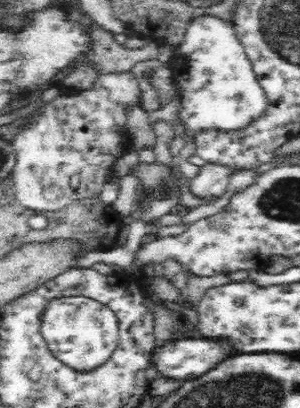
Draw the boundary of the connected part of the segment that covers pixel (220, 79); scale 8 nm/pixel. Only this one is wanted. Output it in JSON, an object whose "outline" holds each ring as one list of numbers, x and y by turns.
{"outline":[[211,16,193,18,187,27,185,40,181,41,178,55,185,60,185,77,175,81,177,109,173,109,173,125,177,125,181,133,196,136,210,131,239,131,248,128,267,109,269,101,265,89,257,79,236,30,227,22]]}

